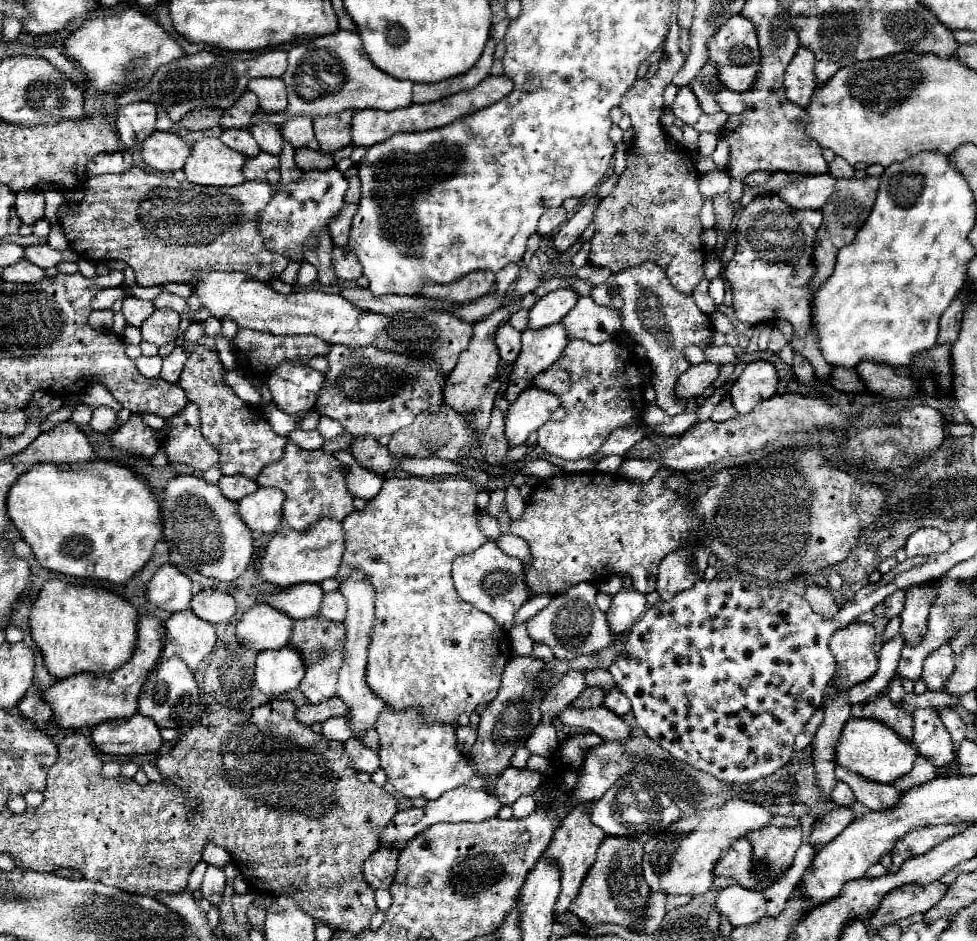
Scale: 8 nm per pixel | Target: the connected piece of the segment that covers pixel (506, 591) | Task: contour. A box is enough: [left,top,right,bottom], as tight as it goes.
[453,541,529,631]

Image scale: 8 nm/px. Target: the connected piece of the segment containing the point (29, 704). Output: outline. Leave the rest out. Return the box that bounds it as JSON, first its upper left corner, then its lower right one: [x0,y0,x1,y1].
[17,691,53,723]

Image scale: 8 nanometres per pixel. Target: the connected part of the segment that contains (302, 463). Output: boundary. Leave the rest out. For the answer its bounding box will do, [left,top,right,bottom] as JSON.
[257,443,355,531]

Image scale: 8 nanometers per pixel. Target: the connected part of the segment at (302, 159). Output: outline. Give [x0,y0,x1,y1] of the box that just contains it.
[295,147,333,173]

